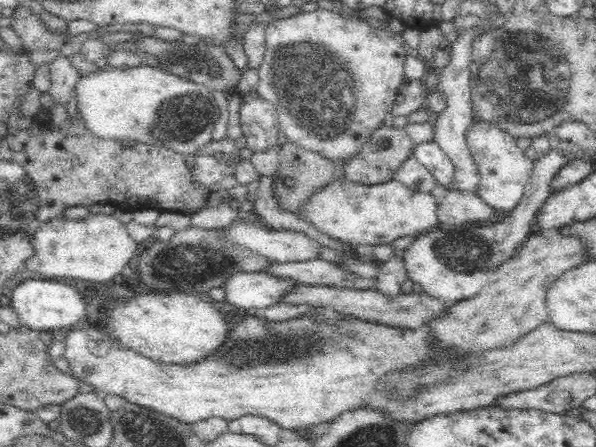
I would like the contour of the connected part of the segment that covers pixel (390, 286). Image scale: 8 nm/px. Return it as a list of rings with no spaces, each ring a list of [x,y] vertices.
[[[396,251],[385,262],[378,262],[379,275],[375,280],[376,290],[387,296],[401,294],[401,286],[408,279],[404,254]]]

